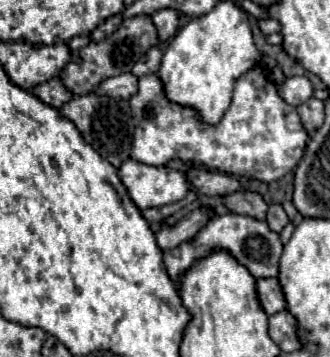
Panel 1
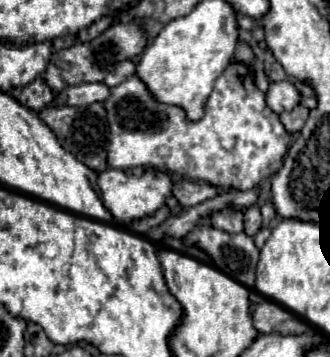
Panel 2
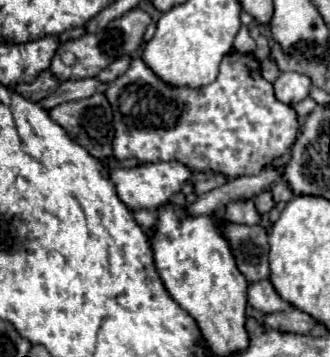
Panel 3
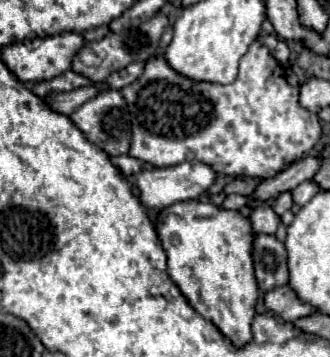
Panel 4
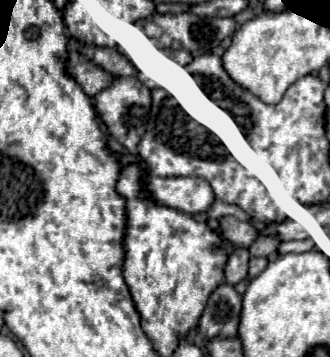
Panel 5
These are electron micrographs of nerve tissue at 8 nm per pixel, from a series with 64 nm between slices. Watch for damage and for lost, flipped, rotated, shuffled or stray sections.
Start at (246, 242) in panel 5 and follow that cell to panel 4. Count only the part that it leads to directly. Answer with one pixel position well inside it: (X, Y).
(238, 186)

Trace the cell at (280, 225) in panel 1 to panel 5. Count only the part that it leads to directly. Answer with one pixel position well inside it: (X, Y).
(262, 248)

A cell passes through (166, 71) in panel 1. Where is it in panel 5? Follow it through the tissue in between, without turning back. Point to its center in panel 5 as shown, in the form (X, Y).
(267, 55)

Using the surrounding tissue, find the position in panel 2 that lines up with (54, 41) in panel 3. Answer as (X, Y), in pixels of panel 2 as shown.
(53, 44)

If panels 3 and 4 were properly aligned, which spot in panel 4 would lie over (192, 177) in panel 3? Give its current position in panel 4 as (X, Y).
(209, 180)

